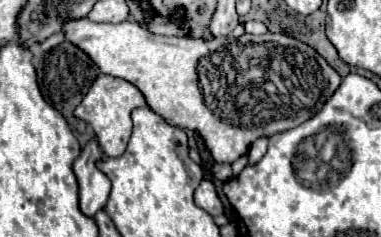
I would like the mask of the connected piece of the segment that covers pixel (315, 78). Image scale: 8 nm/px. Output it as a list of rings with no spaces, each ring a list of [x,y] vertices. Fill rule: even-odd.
[[[69,18],[63,22],[63,34],[65,34],[65,40],[69,40],[71,44],[75,44],[79,50],[83,50],[91,60],[93,64],[103,72],[103,74],[111,74],[111,76],[117,76],[117,78],[125,78],[127,82],[135,84],[149,108],[153,108],[157,114],[165,116],[165,120],[169,120],[169,124],[177,124],[179,128],[187,128],[187,130],[195,130],[201,134],[201,138],[205,140],[211,156],[215,162],[227,162],[231,164],[233,160],[237,160],[239,156],[243,156],[247,152],[247,146],[251,142],[255,142],[259,136],[273,136],[277,132],[283,132],[283,130],[289,130],[289,128],[295,128],[297,124],[309,120],[311,116],[315,116],[319,110],[321,110],[321,104],[325,104],[325,100],[329,100],[329,96],[339,88],[341,84],[341,78],[339,74],[325,62],[325,58],[321,58],[313,48],[309,48],[307,44],[301,44],[297,38],[291,38],[287,34],[263,34],[263,36],[253,36],[253,34],[245,34],[241,38],[233,38],[233,36],[227,36],[225,40],[223,38],[215,38],[211,42],[205,42],[205,40],[193,40],[193,38],[167,38],[167,36],[157,36],[157,34],[151,34],[147,28],[139,26],[137,22],[119,22],[119,24],[97,24],[97,22],[91,22],[89,18]],[[233,50],[237,50],[239,54],[235,56],[233,60]]]

